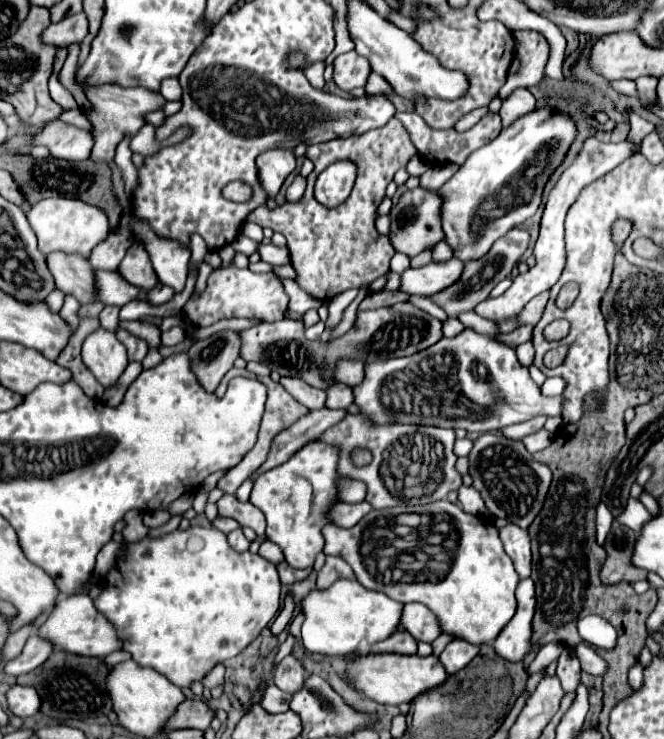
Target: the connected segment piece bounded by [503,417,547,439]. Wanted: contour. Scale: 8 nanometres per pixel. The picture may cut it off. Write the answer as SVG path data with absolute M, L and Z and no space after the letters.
M535 417L527 423L517 423L517 425L511 425L511 427L505 427L503 429L503 435L509 437L509 439L523 439L535 431L539 431L543 425L545 425L545 419L547 417Z

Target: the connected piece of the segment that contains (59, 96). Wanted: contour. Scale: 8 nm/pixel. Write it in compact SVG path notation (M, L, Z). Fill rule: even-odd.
M53 73L53 77L49 79L49 93L63 109L77 109L73 95L59 83L59 73Z

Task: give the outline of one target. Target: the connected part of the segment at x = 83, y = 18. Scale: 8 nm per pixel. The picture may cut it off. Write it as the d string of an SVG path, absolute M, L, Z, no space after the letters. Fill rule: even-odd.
M83 11L69 15L67 19L53 23L43 33L43 43L51 43L57 47L67 47L71 43L81 43L83 37L89 33L87 16Z

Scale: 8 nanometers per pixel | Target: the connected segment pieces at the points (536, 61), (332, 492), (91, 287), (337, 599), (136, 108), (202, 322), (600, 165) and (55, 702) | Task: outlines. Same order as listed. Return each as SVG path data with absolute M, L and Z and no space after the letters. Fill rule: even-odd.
M516 31L513 33L515 40L515 57L521 61L519 73L507 77L505 85L499 89L499 97L505 99L509 91L517 87L533 87L543 79L543 71L547 65L549 49L545 49L545 37L539 31Z
M319 441L307 443L297 455L293 455L287 463L265 471L255 479L251 491L251 503L263 511L267 519L267 537L277 543L285 559L295 569L311 567L317 553L323 551L323 525L329 523L325 517L331 503L337 501L337 451ZM313 503L313 515L311 515Z
M51 253L47 255L47 265L57 283L57 289L73 295L81 305L97 301L95 269L91 267L89 259L81 255Z
M337 579L327 589L313 589L301 601L301 613L305 615L301 643L309 653L331 657L355 653L359 647L369 647L387 639L399 627L401 609L401 603L395 603L379 591L365 589L355 579Z
M99 85L87 89L87 99L93 103L93 111L89 113L89 121L93 123L93 137L95 137L95 147L91 153L93 161L111 161L115 157L115 147L123 139L125 133L131 137L141 129L145 123L145 113L157 111L163 107L165 99L159 93L153 93L143 87L115 87L115 85Z
M231 265L227 269L215 269L207 281L205 293L201 293L201 297L191 297L183 311L197 327L207 327L217 323L219 319L229 319L229 317L257 317L263 323L271 323L283 319L287 303L289 297L281 281L275 277L275 273L259 275L249 269L237 269L235 265Z
M589 137L583 145L583 151L579 153L577 161L561 175L561 179L557 181L557 185L553 187L553 191L549 193L549 199L545 203L545 211L543 211L543 219L541 219L541 231L539 231L539 239L535 243L535 257L537 257L537 263L533 269L529 269L525 275L521 277L515 277L513 279L513 285L501 295L501 297L495 297L495 299L485 299L483 303L479 303L475 307L475 311L485 317L485 319L509 319L509 317L515 317L535 295L543 293L543 291L549 291L555 281L559 279L561 271L563 271L563 265L565 265L565 241L563 241L563 221L565 221L565 215L571 207L571 203L575 203L575 199L579 197L581 189L585 185L589 185L591 181L603 177L607 171L611 171L613 167L617 167L621 161L625 161L629 155L633 155L633 147L631 143L623 141L623 143L617 143L617 145L609 145L609 143L601 143L599 139L595 137Z
M53 651L49 659L35 671L19 677L21 685L31 685L39 691L41 713L59 721L83 721L103 717L111 711L111 699L105 689L107 667L95 657L69 655L65 651Z

